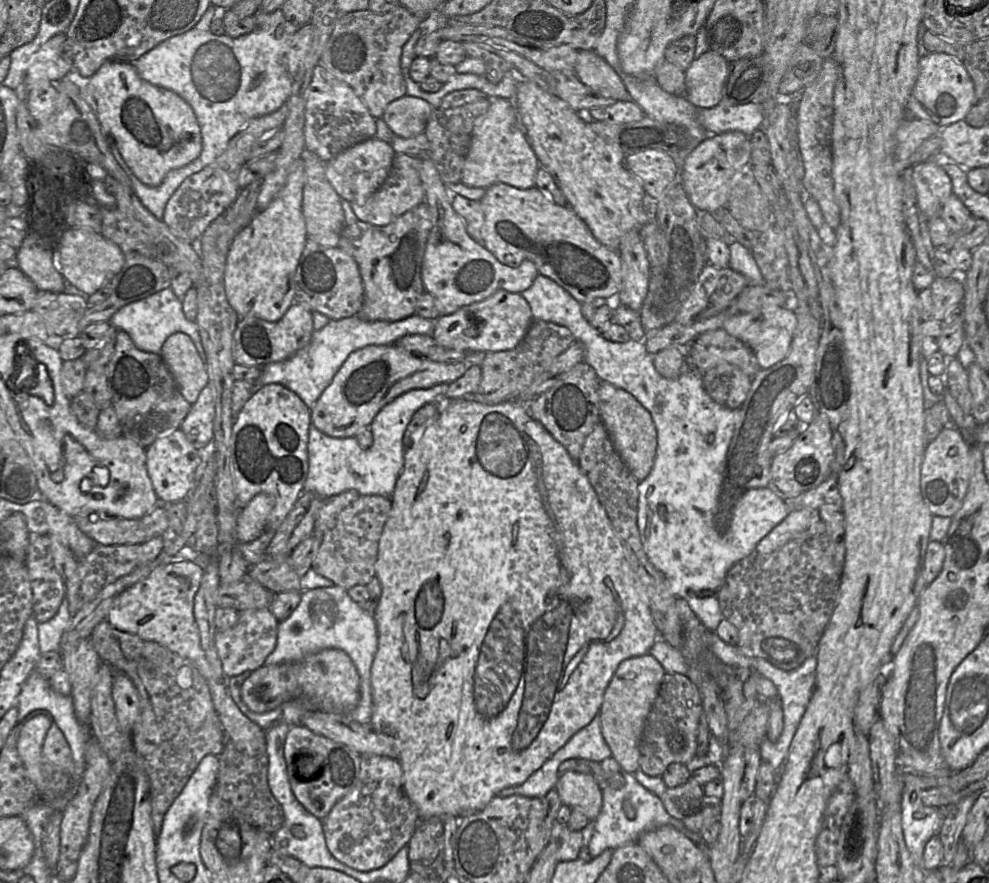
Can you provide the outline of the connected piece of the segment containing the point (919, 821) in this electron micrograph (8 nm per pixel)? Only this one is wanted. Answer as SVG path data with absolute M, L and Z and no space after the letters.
M911 792L903 793L901 808L906 846L915 863L921 865L925 845L938 834L944 822L943 808L926 806Z

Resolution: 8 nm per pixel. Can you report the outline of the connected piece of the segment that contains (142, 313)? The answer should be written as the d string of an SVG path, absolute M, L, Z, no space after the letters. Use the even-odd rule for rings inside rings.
M171 287L123 306L111 317L110 323L116 329L126 331L139 349L159 355L164 342L169 336L177 332L187 334L195 344L202 361L206 363L206 356L196 334L198 326L196 322L186 317L183 312L182 300Z

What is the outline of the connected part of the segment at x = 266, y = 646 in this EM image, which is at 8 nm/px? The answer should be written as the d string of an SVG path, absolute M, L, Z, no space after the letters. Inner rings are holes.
M270 608L248 609L240 612L237 622L230 629L217 632L215 647L224 676L230 678L264 666L276 647L279 623Z

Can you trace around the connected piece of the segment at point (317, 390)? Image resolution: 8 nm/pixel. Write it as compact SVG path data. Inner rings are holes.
M360 315L341 320L330 320L320 330L315 330L309 344L288 359L262 367L259 385L271 383L281 384L295 392L311 409L331 384L333 377L353 352L367 346L395 344L402 337L412 334L432 335L435 320L422 318L418 315L406 319L389 321L368 321Z

